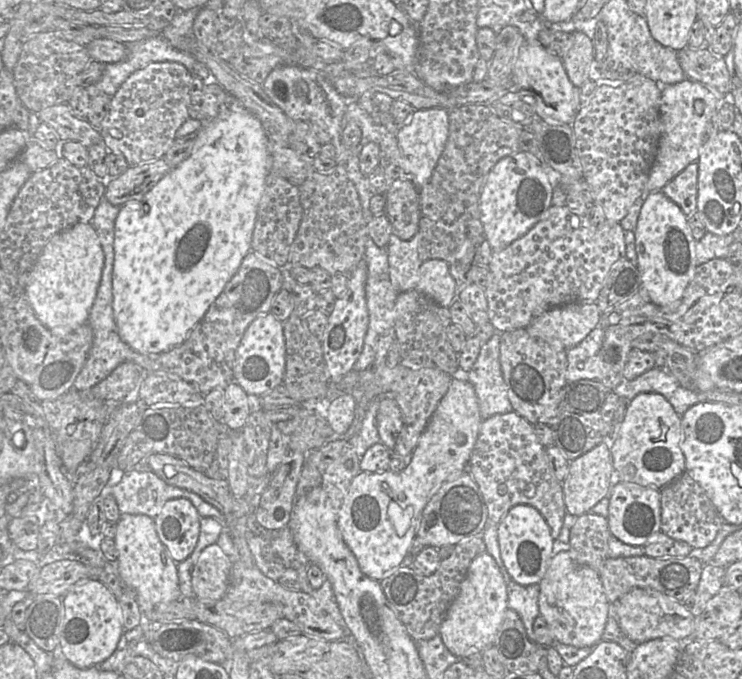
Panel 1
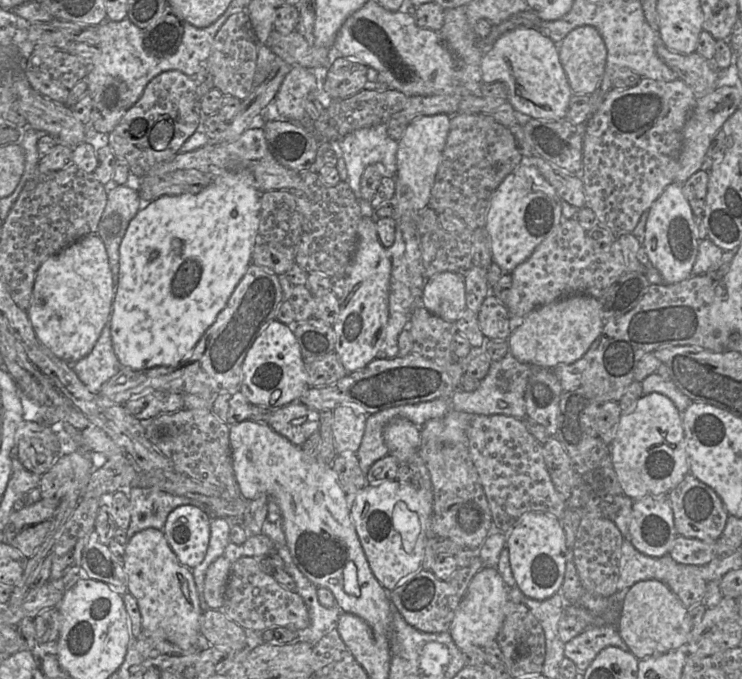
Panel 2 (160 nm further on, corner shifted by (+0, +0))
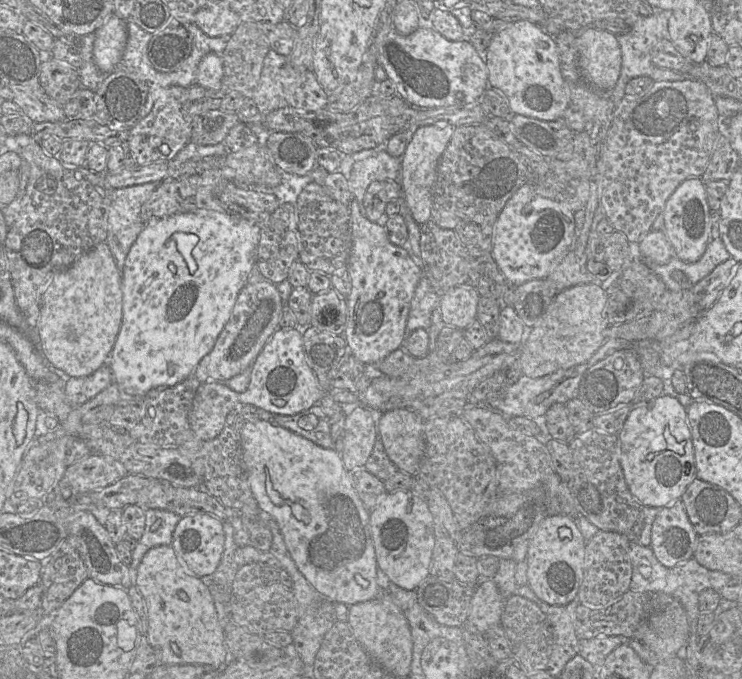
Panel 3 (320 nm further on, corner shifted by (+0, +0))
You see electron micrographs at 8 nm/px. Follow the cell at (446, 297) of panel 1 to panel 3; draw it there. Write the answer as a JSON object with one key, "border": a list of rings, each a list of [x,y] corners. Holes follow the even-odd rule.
{"border":[[[469,285],[457,286],[440,297],[439,310],[444,324],[464,330],[477,320],[478,291]]]}

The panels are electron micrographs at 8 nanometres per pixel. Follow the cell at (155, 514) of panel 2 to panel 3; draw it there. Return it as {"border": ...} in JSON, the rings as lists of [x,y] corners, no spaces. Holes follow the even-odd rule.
{"border":[[[161,509],[145,510],[145,530],[132,550],[132,560],[129,564],[131,586],[135,584],[138,566],[146,552],[156,546],[171,545],[173,532],[181,516]]]}

